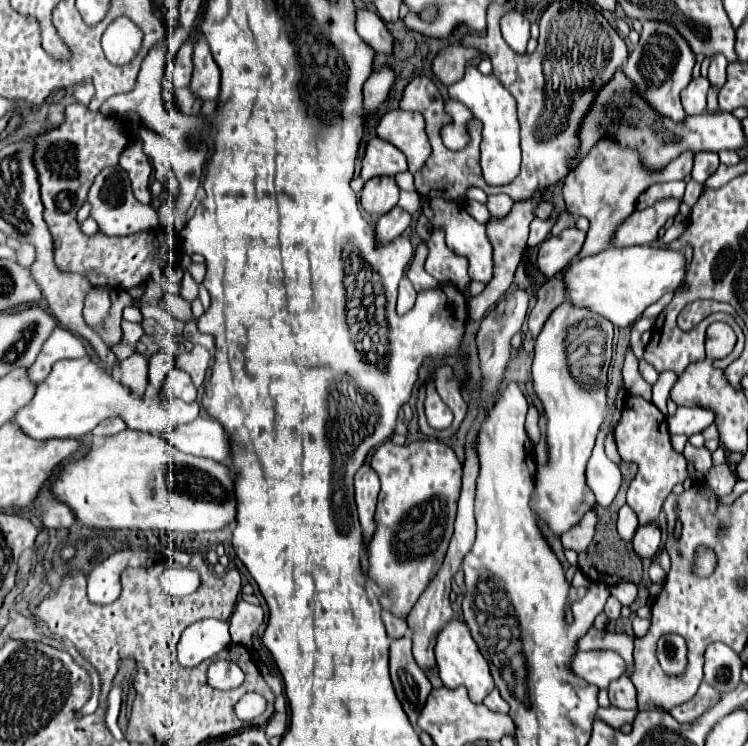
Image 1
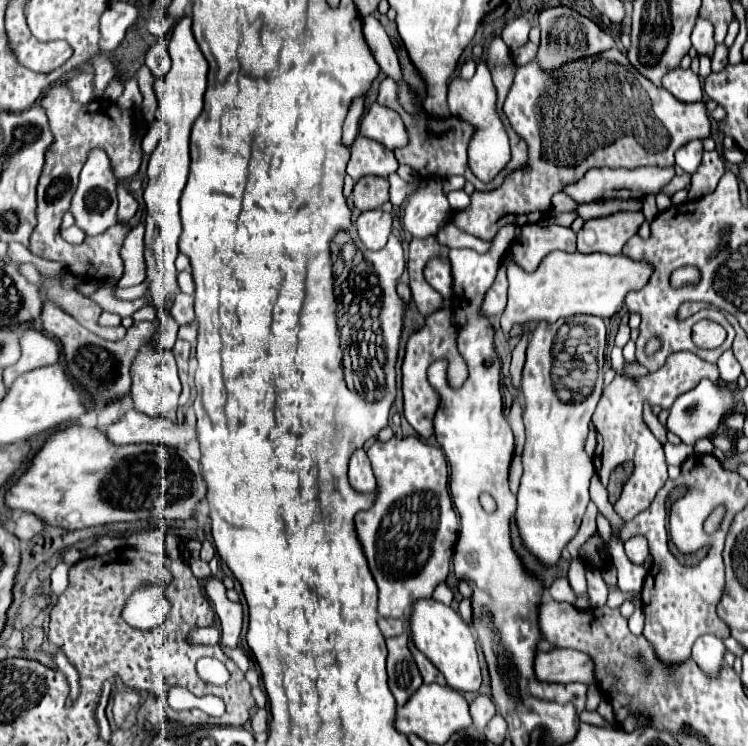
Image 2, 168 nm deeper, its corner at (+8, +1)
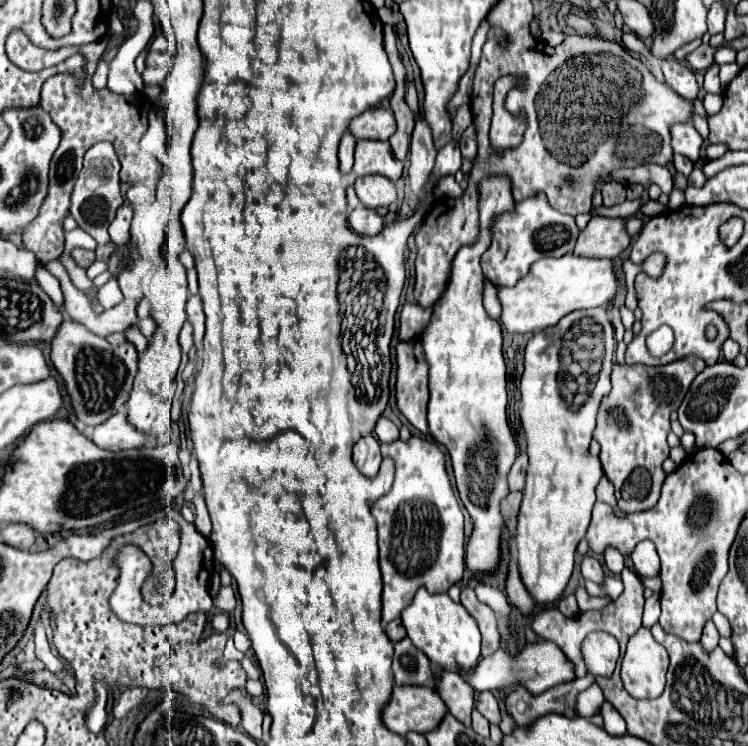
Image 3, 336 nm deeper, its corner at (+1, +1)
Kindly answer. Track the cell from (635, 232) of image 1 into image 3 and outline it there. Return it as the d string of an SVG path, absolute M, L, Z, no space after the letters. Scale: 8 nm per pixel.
M591 217L589 225L581 231L577 239L575 255L581 257L605 257L615 259L631 245L631 235L627 233L625 219L607 219L607 217Z

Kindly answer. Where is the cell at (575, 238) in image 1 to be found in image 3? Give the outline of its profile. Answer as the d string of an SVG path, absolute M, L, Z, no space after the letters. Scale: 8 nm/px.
M543 195L519 201L513 215L501 215L493 221L493 243L481 257L481 267L485 277L495 287L513 287L521 277L525 277L531 265L543 257L561 257L575 249L579 229L571 215L553 211Z

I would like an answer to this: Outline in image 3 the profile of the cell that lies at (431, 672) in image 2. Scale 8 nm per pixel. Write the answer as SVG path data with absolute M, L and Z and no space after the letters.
M435 667L433 675L437 693L447 703L449 713L465 725L471 725L471 711L475 705L473 689L459 675L453 675L451 671L441 671L441 667Z

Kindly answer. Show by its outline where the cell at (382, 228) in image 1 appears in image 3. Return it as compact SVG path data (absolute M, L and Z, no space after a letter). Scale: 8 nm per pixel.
M359 205L349 215L349 227L359 235L379 235L385 227L385 221L375 209L367 209Z

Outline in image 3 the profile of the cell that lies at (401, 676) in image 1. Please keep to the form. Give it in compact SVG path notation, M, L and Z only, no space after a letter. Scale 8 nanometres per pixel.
M405 637L395 643L393 655L393 673L395 685L431 685L433 673L431 663L423 651L413 647L413 643Z

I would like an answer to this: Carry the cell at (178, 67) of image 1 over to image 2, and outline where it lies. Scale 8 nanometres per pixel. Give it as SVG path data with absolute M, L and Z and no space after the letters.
M158 39L146 53L146 65L150 67L152 75L156 79L164 77L166 71L170 71L170 53L168 53L168 43L166 39Z

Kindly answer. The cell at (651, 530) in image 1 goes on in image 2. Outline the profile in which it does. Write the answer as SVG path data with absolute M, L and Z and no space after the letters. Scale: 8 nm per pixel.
M632 537L624 543L624 551L634 565L644 565L648 559L648 541L646 537Z

